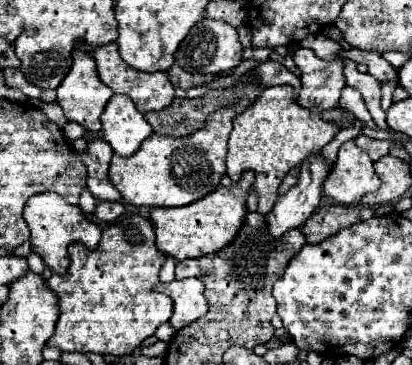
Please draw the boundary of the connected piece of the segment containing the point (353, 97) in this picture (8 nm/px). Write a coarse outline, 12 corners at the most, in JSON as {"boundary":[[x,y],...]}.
{"boundary":[[346,85],[342,89],[340,106],[376,130],[362,94]]}

